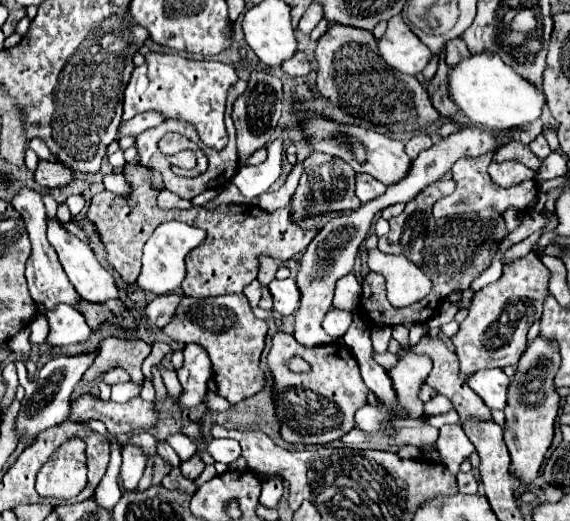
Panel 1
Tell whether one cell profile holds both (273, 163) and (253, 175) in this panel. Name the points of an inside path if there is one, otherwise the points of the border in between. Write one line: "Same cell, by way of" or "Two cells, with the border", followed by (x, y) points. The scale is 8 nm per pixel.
Same cell, by way of (265, 176)

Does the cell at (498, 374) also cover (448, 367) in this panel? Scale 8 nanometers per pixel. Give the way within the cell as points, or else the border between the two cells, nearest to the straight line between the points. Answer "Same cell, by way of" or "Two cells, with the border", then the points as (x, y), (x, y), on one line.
Two cells, with the border (467, 377), (468, 386), (491, 409)

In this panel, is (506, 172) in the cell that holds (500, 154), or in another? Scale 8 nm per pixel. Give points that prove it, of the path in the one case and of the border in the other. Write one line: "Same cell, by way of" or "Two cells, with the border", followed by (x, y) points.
Two cells, with the border (493, 161), (502, 163), (515, 160), (527, 166), (530, 170), (536, 171)

